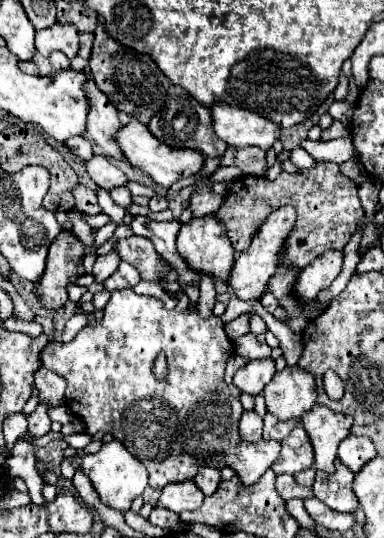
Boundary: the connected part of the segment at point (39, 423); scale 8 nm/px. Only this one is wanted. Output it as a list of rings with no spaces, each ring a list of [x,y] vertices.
[[[38,404],[36,410],[28,416],[28,432],[30,432],[32,436],[40,438],[40,436],[44,436],[44,434],[50,432],[52,420],[50,420],[50,416],[48,416],[48,410],[50,410],[50,408],[48,408],[46,404]]]

